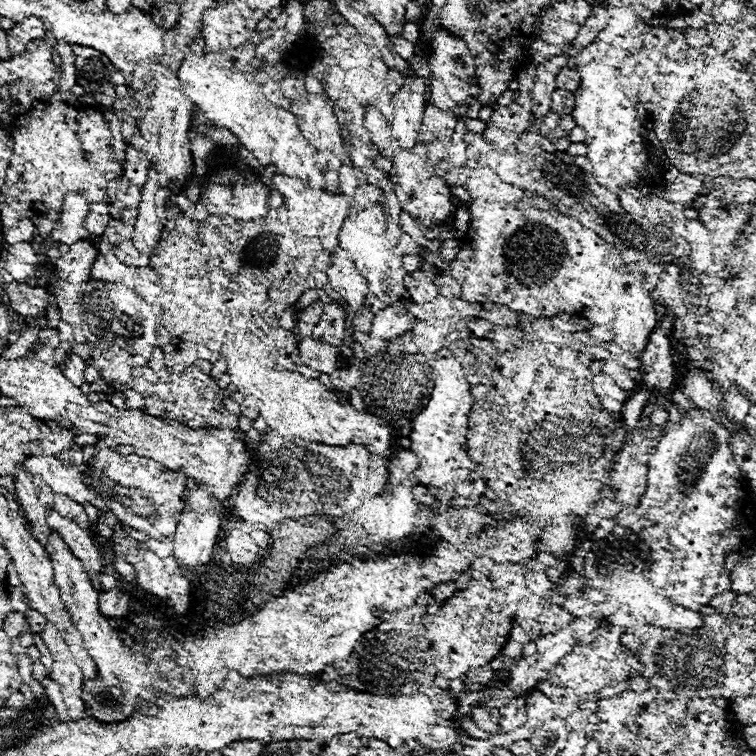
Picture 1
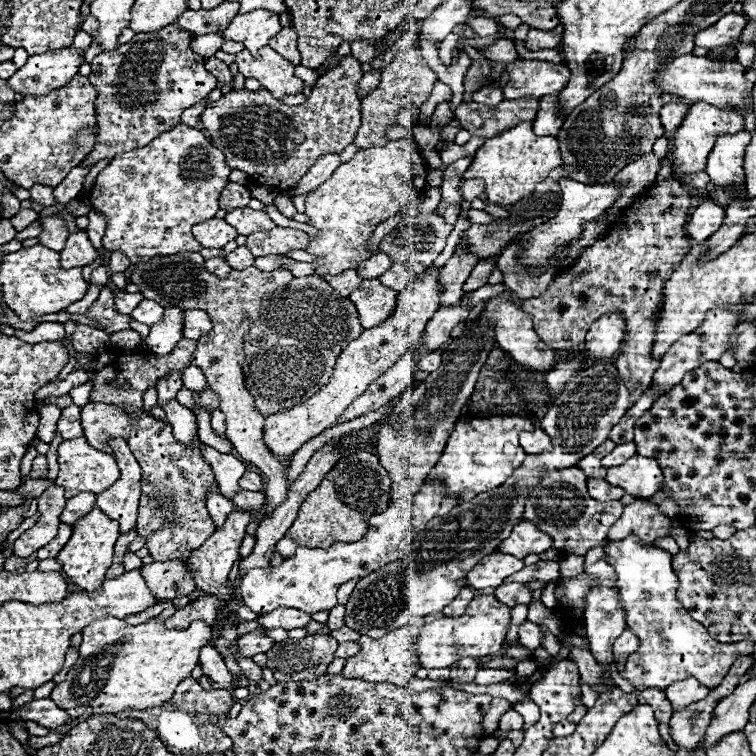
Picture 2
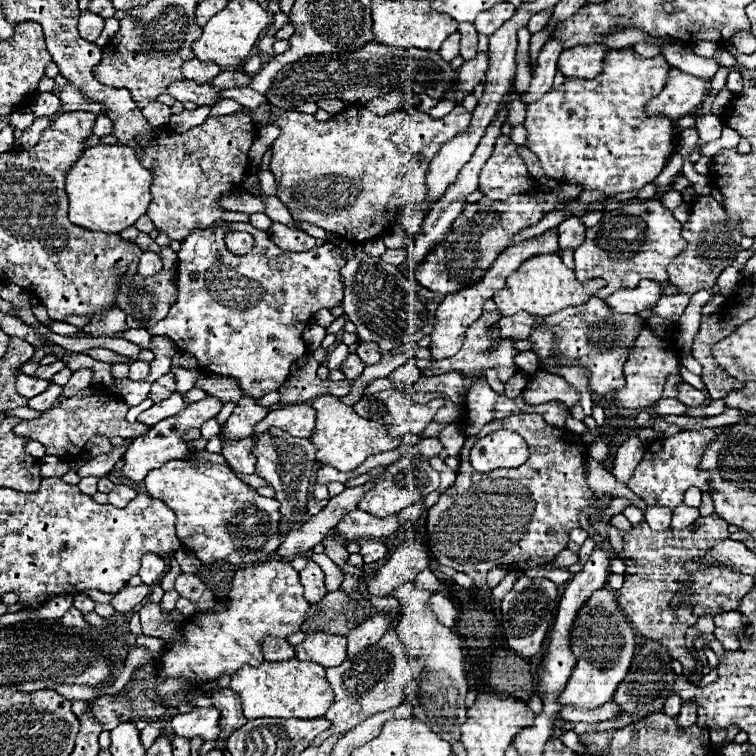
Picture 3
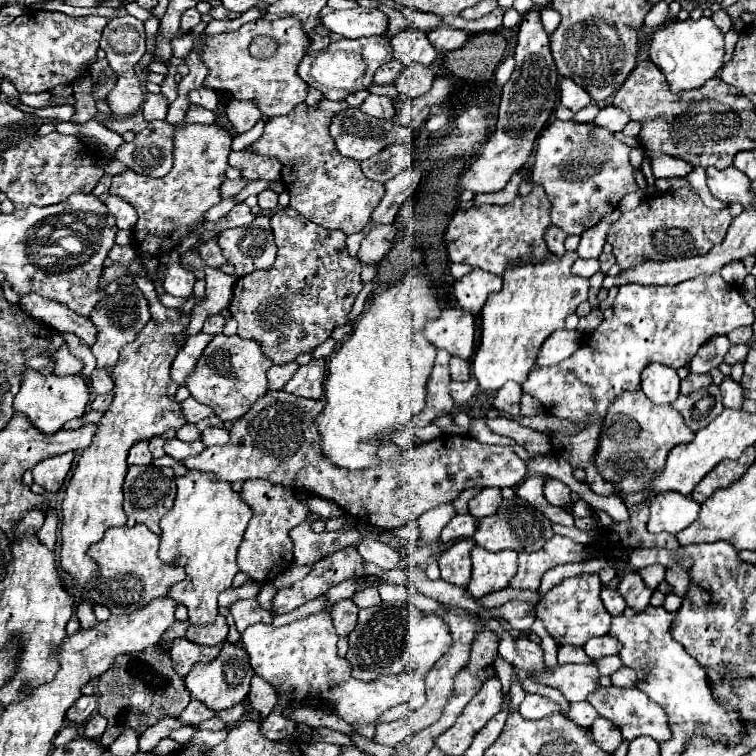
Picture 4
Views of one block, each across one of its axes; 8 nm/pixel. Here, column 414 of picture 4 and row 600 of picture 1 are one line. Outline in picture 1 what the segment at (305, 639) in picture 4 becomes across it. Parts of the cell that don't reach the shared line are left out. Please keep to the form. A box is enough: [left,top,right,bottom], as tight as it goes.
[614,414,754,610]

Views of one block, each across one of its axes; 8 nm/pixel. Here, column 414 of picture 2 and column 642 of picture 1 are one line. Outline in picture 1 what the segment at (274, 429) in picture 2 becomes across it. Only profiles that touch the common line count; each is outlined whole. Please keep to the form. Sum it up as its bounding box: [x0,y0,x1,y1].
[452,204,658,354]

